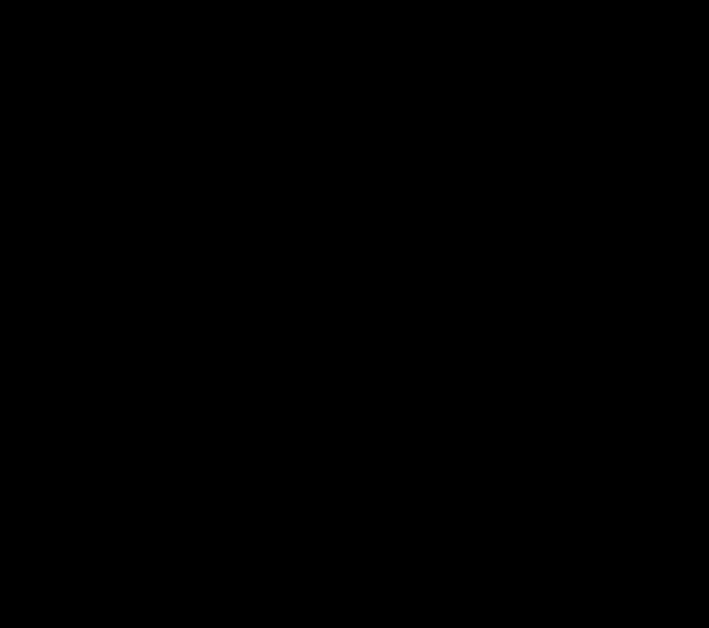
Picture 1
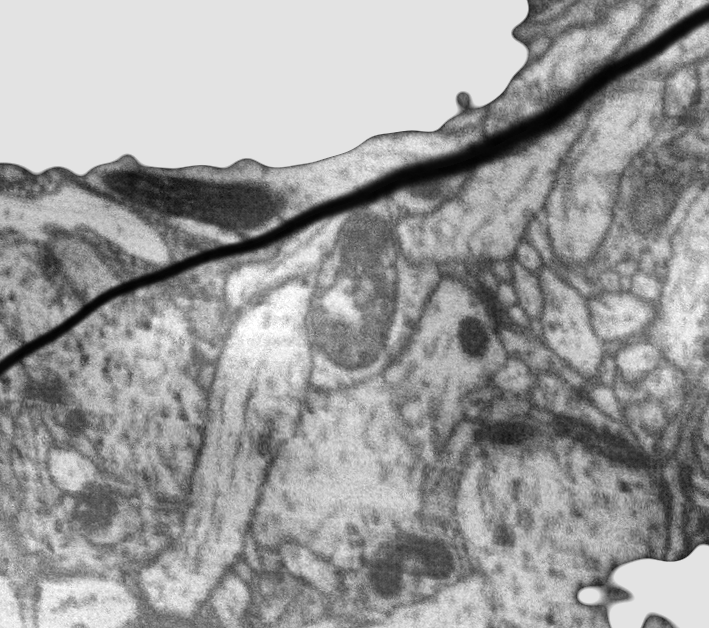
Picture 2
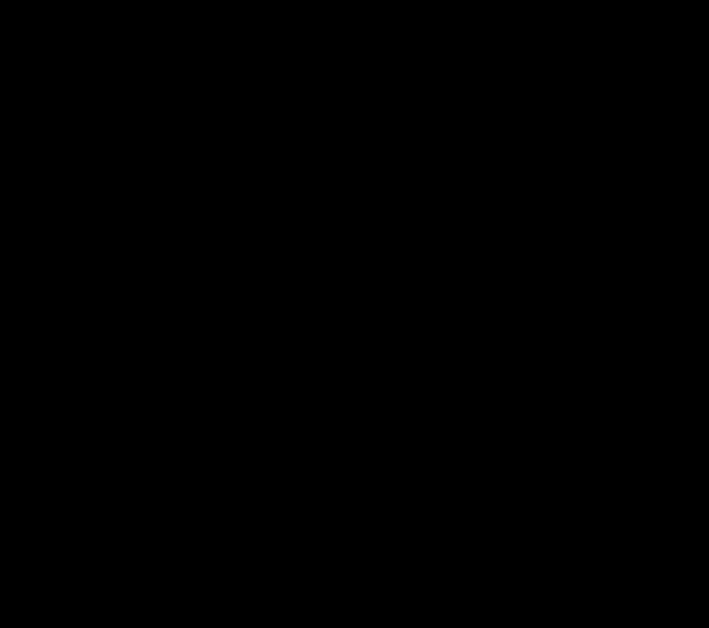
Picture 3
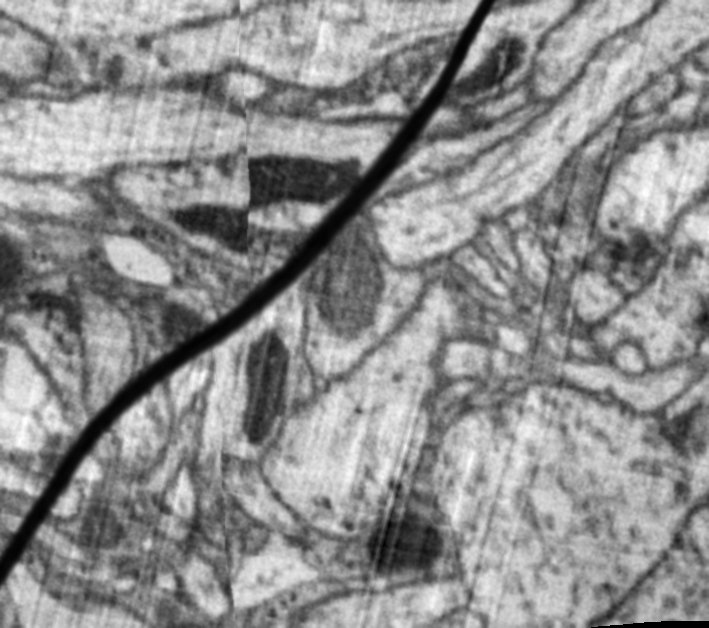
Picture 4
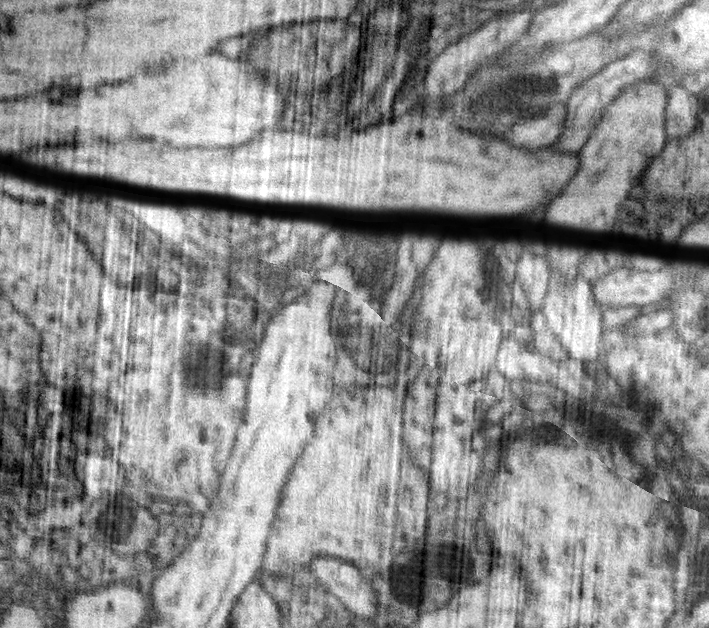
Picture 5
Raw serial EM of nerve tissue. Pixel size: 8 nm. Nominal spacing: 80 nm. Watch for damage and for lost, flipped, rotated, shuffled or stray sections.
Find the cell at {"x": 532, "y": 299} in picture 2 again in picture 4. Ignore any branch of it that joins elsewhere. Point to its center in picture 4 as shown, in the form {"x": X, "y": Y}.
{"x": 499, "y": 237}

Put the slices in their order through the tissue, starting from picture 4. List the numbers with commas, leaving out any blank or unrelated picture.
4, 2, 5

